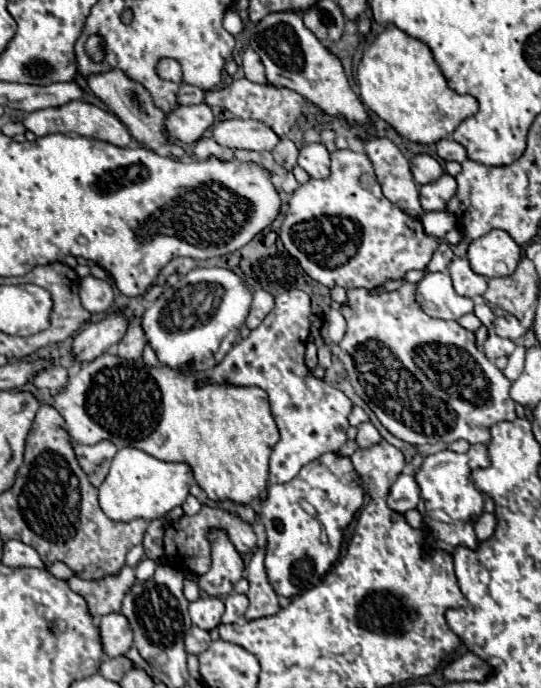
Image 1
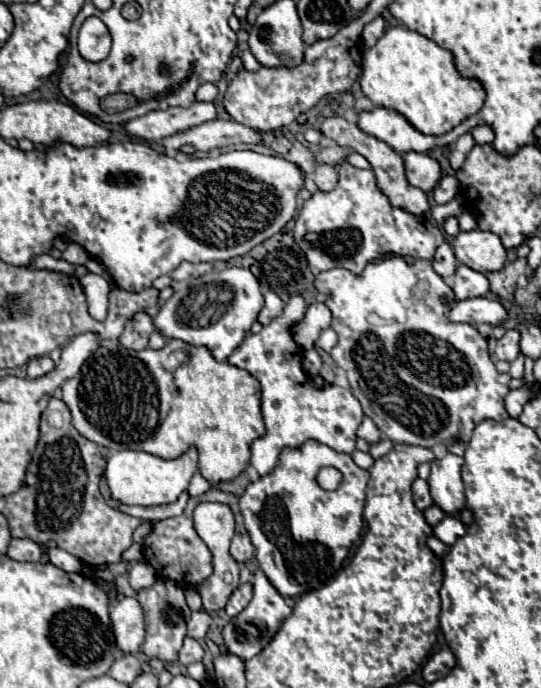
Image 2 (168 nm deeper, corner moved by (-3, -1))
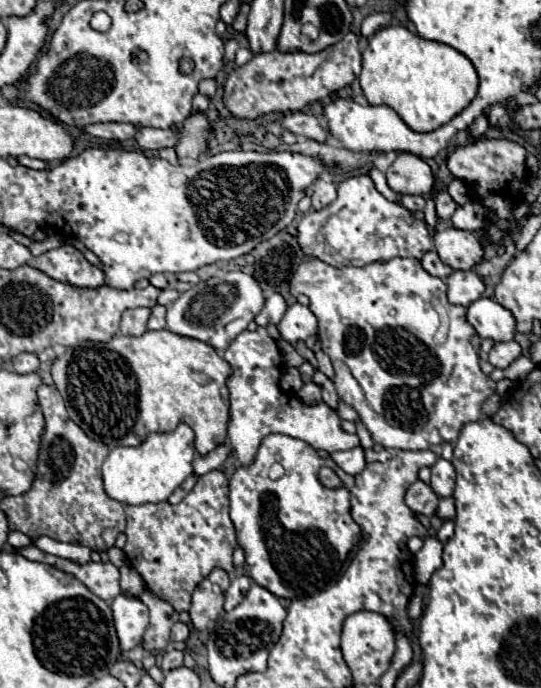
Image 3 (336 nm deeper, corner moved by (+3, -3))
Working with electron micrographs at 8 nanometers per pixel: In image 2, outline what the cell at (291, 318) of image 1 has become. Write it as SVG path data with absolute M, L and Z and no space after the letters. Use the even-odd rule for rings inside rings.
M292 295L284 313L262 327L260 333L248 333L240 347L228 357L228 363L246 369L260 381L260 409L266 433L250 443L250 465L256 471L272 471L284 447L298 447L304 441L318 441L334 451L352 453L356 449L356 429L362 423L362 407L350 389L328 385L316 389L300 367L300 349L292 339L290 327L304 315L306 303L300 295Z

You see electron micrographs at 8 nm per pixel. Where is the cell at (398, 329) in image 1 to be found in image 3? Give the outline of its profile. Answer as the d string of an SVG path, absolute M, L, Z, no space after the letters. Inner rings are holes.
M304 257L290 281L290 291L292 295L308 295L310 311L318 317L322 351L354 371L348 373L344 365L334 365L336 391L342 401L358 411L372 439L384 449L430 449L440 443L454 443L462 425L488 419L482 405L496 393L496 383L480 369L480 357L470 343L476 331L464 321L466 307L452 305L442 279L428 275L418 259L394 257L364 267L336 269ZM436 301L440 301L440 309ZM438 331L440 335L446 331L440 345ZM376 385L394 385L398 395L378 397L378 405L374 405L370 391ZM386 415L392 415L392 425L384 421ZM426 421L428 429L418 433Z

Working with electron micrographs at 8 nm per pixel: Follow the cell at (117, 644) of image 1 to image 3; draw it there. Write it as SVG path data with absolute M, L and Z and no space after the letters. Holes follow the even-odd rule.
M120 593L112 601L112 615L120 639L120 649L128 653L142 643L142 635L148 627L148 607L138 597Z

